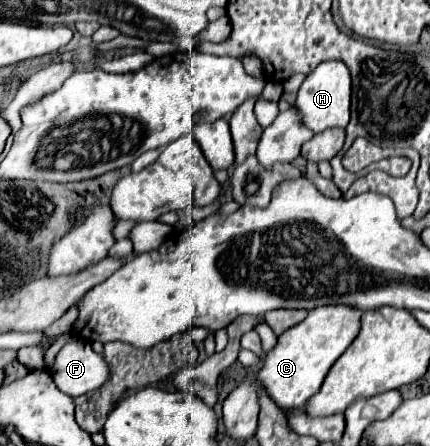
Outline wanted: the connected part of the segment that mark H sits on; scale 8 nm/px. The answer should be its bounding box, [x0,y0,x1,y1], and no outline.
[295,60,351,132]

